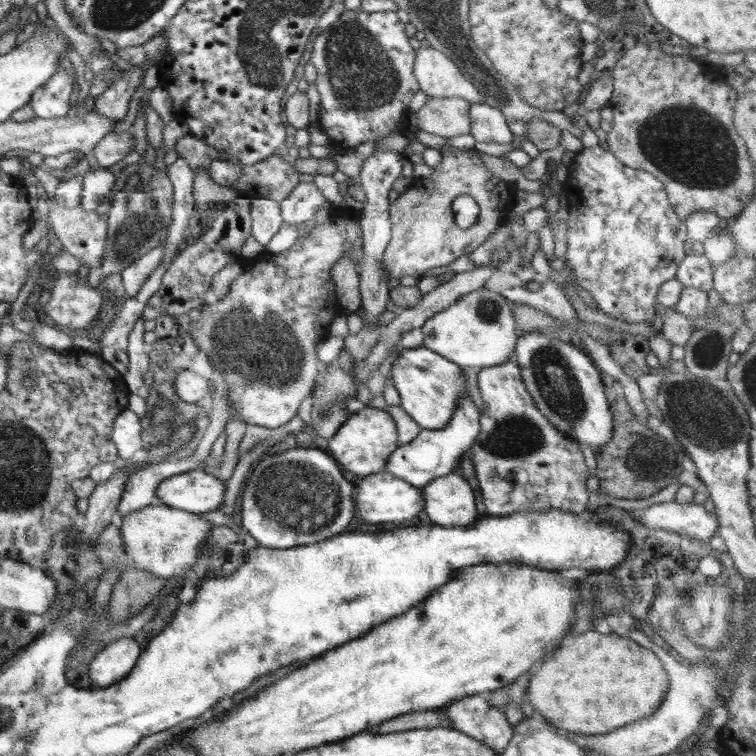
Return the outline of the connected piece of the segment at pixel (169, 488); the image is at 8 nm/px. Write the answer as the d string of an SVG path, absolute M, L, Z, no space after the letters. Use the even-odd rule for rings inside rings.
M208 470L191 471L166 477L155 490L155 502L162 502L192 513L219 510L225 497L227 483Z

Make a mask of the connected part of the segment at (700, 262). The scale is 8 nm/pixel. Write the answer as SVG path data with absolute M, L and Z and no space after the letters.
M693 251L686 255L678 265L675 279L684 287L694 287L708 292L713 289L714 266L703 254Z

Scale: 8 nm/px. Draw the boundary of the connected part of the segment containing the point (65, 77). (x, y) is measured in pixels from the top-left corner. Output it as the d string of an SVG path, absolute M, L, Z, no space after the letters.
M58 67L44 84L34 90L29 104L38 118L67 117L75 74Z

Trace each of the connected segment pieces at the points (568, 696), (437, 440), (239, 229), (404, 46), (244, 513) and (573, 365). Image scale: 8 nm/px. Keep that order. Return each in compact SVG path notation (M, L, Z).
M592 630L572 638L576 640L568 640L562 648L557 648L550 657L543 659L546 662L542 662L540 670L529 680L526 696L550 725L575 734L606 734L659 710L669 687L669 676L656 654L642 648L630 637L613 633L604 635Z
M468 391L468 394L457 402L453 416L450 417L448 424L443 429L422 429L414 440L411 440L408 444L399 445L390 454L385 471L417 487L426 486L435 478L456 472L455 468L460 462L460 456L471 449L471 446L475 443L474 439L480 432L480 417L481 414L476 405L474 405L474 401L472 401Z
M240 195L226 206L222 212L214 213L212 228L202 232L199 239L186 243L178 256L161 278L157 290L162 298L163 310L168 314L189 313L205 304L202 295L210 288L213 276L220 272L229 262L246 265L246 258L241 253L244 241L251 236L251 197Z
M344 10L330 26L316 31L310 63L317 72L316 88L320 93L319 126L328 138L340 142L348 150L364 144L378 142L392 132L408 133L405 116L413 96L419 92L419 82L413 73L415 52L408 43L409 34L394 11L367 13L362 10Z
M322 444L312 447L287 449L281 453L271 452L264 460L258 460L247 474L248 482L240 494L237 516L239 524L257 540L258 546L270 548L270 540L262 540L262 534L270 530L292 530L302 534L302 540L278 540L274 548L292 548L313 545L336 537L348 528L354 518L355 503L352 484L342 475L340 464L330 455Z
M529 332L517 338L514 357L521 370L522 382L535 405L556 430L579 443L589 444L593 449L605 445L613 437L612 405L604 395L605 388L598 368L585 349L578 348L573 342L550 338L541 332Z

